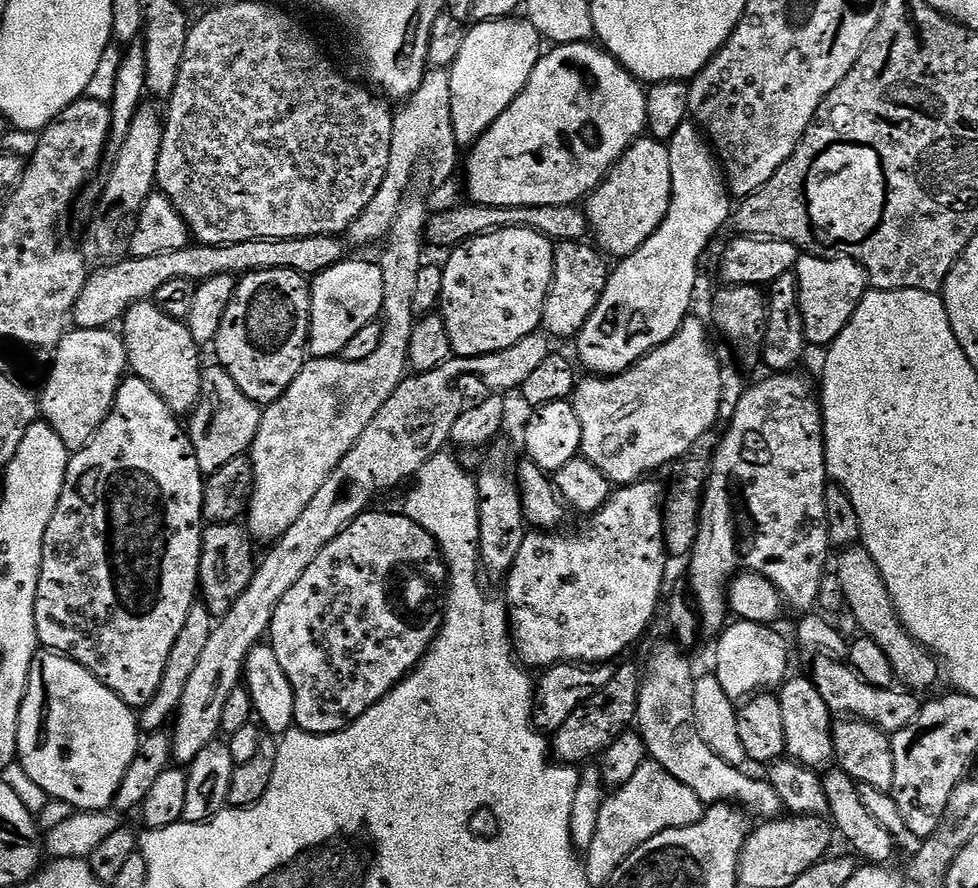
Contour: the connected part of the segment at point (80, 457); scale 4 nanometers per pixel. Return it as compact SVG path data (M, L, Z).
M131 374L125 375L118 386L118 394L116 395L116 407L112 409L112 413L106 418L106 422L102 422L102 426L92 436L92 441L85 446L80 452L71 453L68 461L68 469L66 470L66 478L62 486L62 494L58 498L58 506L54 510L54 518L50 518L50 526L46 526L46 538L42 542L42 566L40 567L40 577L38 578L38 590L36 591L36 601L34 602L34 622L36 623L36 639L45 649L61 653L70 657L74 662L78 662L86 670L90 670L90 674L94 674L94 678L98 678L98 682L102 682L110 690L114 690L114 694L118 694L118 698L122 698L122 702L126 702L133 710L141 710L146 707L155 692L158 690L159 683L162 682L163 671L166 670L167 659L170 657L170 650L173 649L174 642L177 641L178 634L182 631L182 626L186 623L186 616L190 613L192 604L198 600L198 585L200 583L200 537L202 535L202 521L204 520L204 482L205 473L200 471L198 466L198 458L194 454L194 446L190 442L185 425L180 424L181 417L170 410L170 406L166 406L166 402L158 394L154 394L154 388L142 382L142 378Z

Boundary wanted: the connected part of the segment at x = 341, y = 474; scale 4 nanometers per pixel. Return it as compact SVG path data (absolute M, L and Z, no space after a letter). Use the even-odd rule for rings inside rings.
M535 331L522 338L522 342L514 342L514 346L494 354L456 356L434 370L409 375L396 387L394 394L386 398L382 410L374 414L370 426L362 430L358 442L354 442L346 458L338 462L334 474L322 482L310 506L302 510L298 522L283 532L279 540L269 547L272 549L262 556L250 586L242 590L227 614L219 617L213 627L209 642L199 655L198 664L182 693L180 707L170 728L172 758L177 765L192 764L200 751L221 735L220 723L226 697L230 690L241 687L246 658L250 650L261 643L263 636L260 635L271 629L274 610L282 594L298 582L310 562L314 562L324 547L338 538L340 531L352 519L369 511L371 504L368 503L375 496L382 495L387 488L398 487L403 480L411 481L422 466L434 458L434 454L445 451L452 439L454 422L458 422L462 411L460 392L456 387L463 380L477 380L482 387L488 388L484 390L492 394L508 394L511 388L519 389L526 378L530 378L531 372L540 363L546 362L550 355L548 343L547 335Z

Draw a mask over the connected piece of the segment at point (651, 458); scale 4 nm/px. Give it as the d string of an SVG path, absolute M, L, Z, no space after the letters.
M689 318L682 322L679 330L672 335L665 344L658 346L653 352L647 352L642 359L632 368L627 368L625 372L619 372L617 376L598 376L589 375L589 380L581 379L577 383L576 391L572 393L570 399L574 410L578 414L578 423L582 425L582 446L581 453L590 462L594 462L594 466L598 466L598 470L602 470L602 474L606 474L606 478L614 486L627 486L635 484L641 478L651 477L656 474L659 468L664 468L667 464L675 465L681 458L687 457L692 449L699 445L702 437L709 435L716 424L716 419L720 416L720 399L724 396L724 380L720 377L720 364L716 361L716 356L712 353L712 344L708 341L709 325L703 324L700 320Z

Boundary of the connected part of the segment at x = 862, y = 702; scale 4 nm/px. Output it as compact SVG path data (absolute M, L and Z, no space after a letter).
M828 654L817 655L817 660L812 664L810 679L812 685L822 694L826 706L840 718L851 718L865 724L875 724L889 734L910 726L918 718L922 707L922 700L919 695L908 690L901 690L893 686L887 688L875 688L870 686L859 676L851 664L840 658L833 658Z

